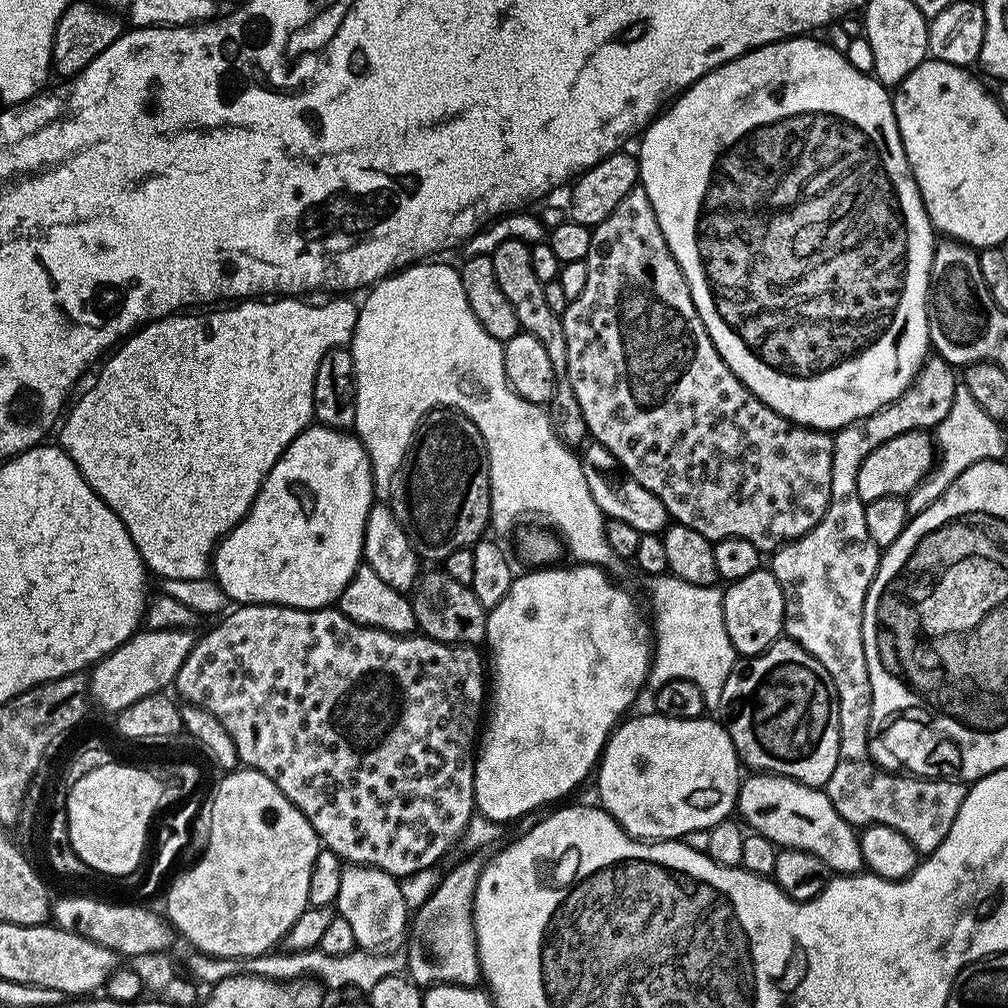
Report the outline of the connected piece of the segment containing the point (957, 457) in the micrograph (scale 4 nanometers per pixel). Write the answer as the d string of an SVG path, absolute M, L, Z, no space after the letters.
M957 400L952 404L950 412L934 432L934 440L938 453L935 470L925 477L913 493L909 493L905 504L911 515L926 510L956 480L958 474L971 465L988 459L1003 459L1006 454L1006 442L1001 430L1001 423L992 420L985 411L970 408L969 403Z

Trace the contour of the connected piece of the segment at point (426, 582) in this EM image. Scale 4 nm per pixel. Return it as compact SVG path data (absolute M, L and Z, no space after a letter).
M445 570L425 571L415 581L416 589L410 592L412 609L417 627L423 635L443 644L462 644L480 646L486 640L486 622L488 612L478 602L471 587L452 578Z

